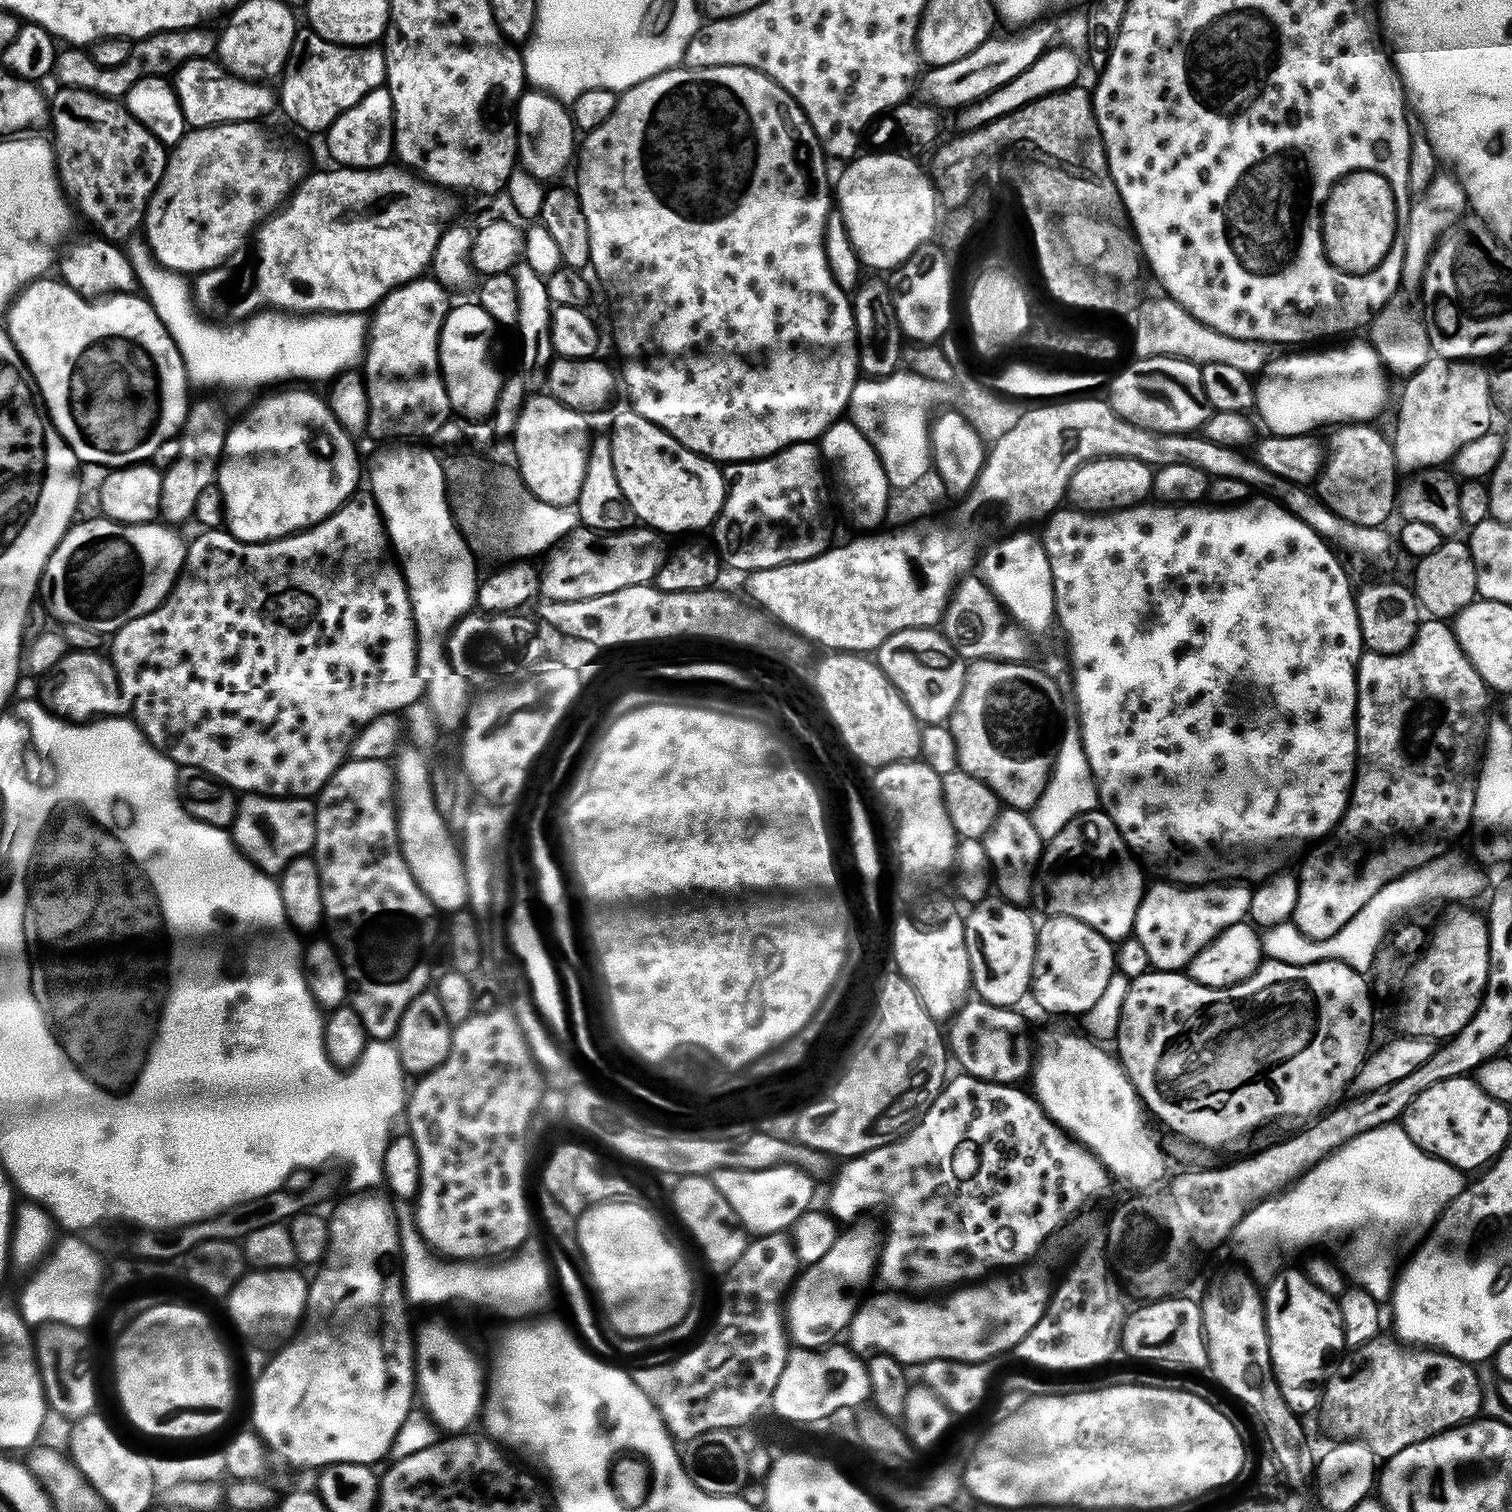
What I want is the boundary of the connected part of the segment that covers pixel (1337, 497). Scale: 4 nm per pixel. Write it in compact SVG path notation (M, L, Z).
M1353 422L1337 427L1333 431L1336 433L1326 440L1326 448L1330 455L1327 457L1324 471L1320 474L1318 495L1324 505L1344 519L1349 519L1360 526L1383 528L1388 524L1387 520L1391 518L1392 512L1394 516L1398 508L1398 465L1393 441L1389 437L1387 440L1378 429L1372 427L1376 426L1368 422Z

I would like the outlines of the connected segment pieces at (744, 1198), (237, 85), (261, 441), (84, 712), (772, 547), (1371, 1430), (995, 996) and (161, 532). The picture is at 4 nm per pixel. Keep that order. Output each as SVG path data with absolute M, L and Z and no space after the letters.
M777 1166L768 1170L718 1170L711 1177L714 1186L718 1186L718 1194L730 1202L730 1210L748 1229L753 1237L769 1236L779 1232L787 1233L805 1212L813 1207L812 1195L816 1188L812 1180L800 1166Z
M215 59L211 60L195 60L186 66L182 66L180 71L175 73L174 87L180 105L182 106L189 125L193 129L197 128L214 128L218 124L250 124L253 122L263 121L263 116L268 116L272 111L277 111L278 96L271 92L271 87L265 86L260 82L250 80L242 80L239 76L228 71L227 68L221 66Z
M280 392L266 397L245 420L235 421L228 433L218 473L227 531L247 544L266 544L329 520L358 492L360 456L352 440L353 433L340 424L325 397L323 400L312 392Z
M70 652L59 664L54 679L57 681L52 690L50 708L61 719L83 723L95 718L116 718L125 713L126 701L116 668L111 659L101 653Z
M809 442L806 444L791 444L789 448L783 452L776 453L775 456L767 456L764 460L749 460L745 463L735 465L736 481L733 479L730 484L728 501L724 504L724 510L714 525L714 533L716 532L716 544L721 561L725 565L728 564L736 572L744 572L743 574L751 574L753 572L761 572L762 570L770 570L778 566L786 566L787 564L797 564L798 562L806 562L818 558L829 548L833 547L832 528L828 525L828 492L824 489L824 468L826 472L826 464L822 459L822 448L819 443Z
M1377 1338L1359 1349L1356 1361L1348 1368L1348 1376L1336 1376L1327 1381L1326 1400L1332 1403L1332 1416L1348 1438L1371 1438L1381 1461L1392 1460L1402 1450L1426 1442L1435 1436L1475 1421L1483 1413L1485 1389L1476 1374L1477 1369L1439 1350L1409 1350L1403 1343L1391 1344Z
M989 898L981 904L975 905L967 913L964 922L966 926L966 946L972 967L972 987L975 995L999 1008L1015 1009L1020 1006L1016 1004L1022 1003L1026 998L1029 999L1032 991L1032 975L1036 965L1038 924L1037 921L1032 921L1032 916L1027 912L1028 910L1027 907L1012 904L1003 898Z
M101 518L85 524L73 523L48 563L46 588L52 591L52 612L64 624L86 626L101 634L120 632L130 622L157 612L172 595L188 563L189 545L175 527L164 522L120 524Z

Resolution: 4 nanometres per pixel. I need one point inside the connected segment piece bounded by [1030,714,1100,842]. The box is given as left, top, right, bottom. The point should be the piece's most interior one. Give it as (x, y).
(1071, 792)

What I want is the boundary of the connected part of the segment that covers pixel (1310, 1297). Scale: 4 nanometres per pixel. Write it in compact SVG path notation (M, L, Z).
M1281 1271L1266 1288L1264 1318L1268 1322L1268 1341L1270 1358L1276 1371L1286 1402L1297 1414L1312 1412L1322 1404L1322 1392L1315 1384L1323 1385L1326 1380L1324 1371L1328 1359L1335 1352L1345 1351L1344 1323L1337 1297L1326 1294L1314 1286L1307 1271Z

